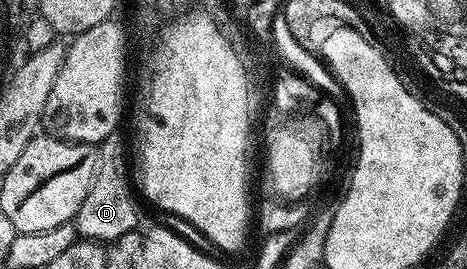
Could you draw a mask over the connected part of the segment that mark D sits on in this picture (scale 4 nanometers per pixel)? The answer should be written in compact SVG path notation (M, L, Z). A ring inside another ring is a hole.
M120 132L112 133L98 146L98 161L95 179L87 191L87 199L83 199L83 207L79 207L75 218L78 234L86 241L100 241L102 243L116 243L123 235L138 228L137 205L133 202L133 193L129 190L127 177L127 151L125 141Z

